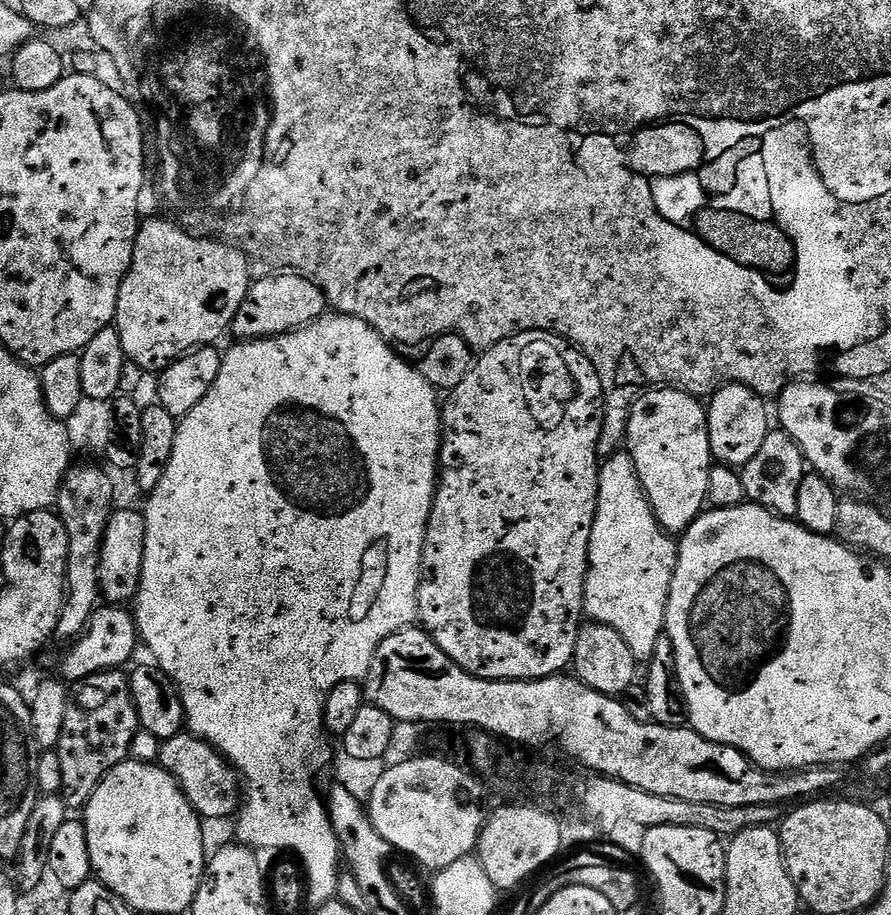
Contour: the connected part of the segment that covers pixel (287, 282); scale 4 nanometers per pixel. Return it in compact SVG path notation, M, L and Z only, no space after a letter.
M289 270L283 274L273 274L253 279L251 286L248 287L248 293L242 302L242 306L238 306L238 314L234 318L230 332L231 335L236 335L235 339L240 342L245 340L263 340L265 336L281 336L287 332L304 328L310 322L317 320L319 316L325 315L325 312L324 291L308 277Z

